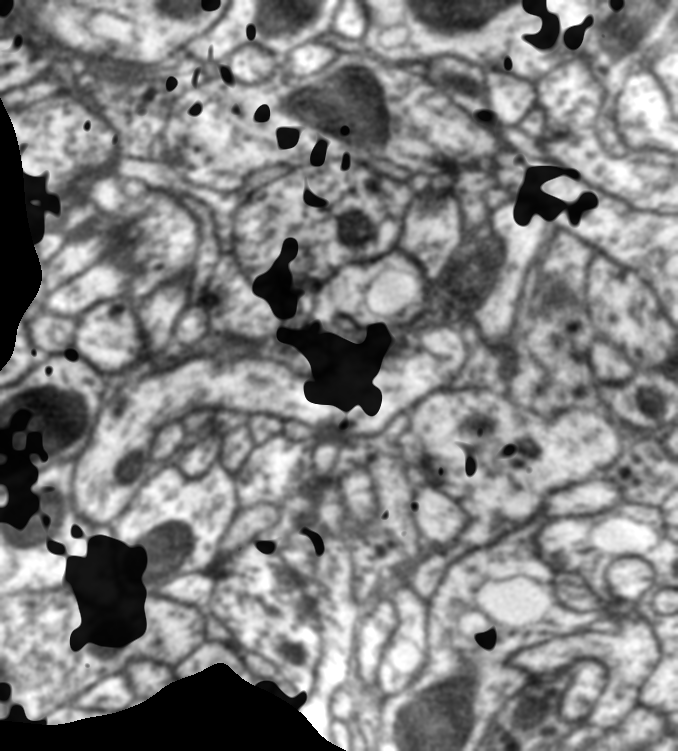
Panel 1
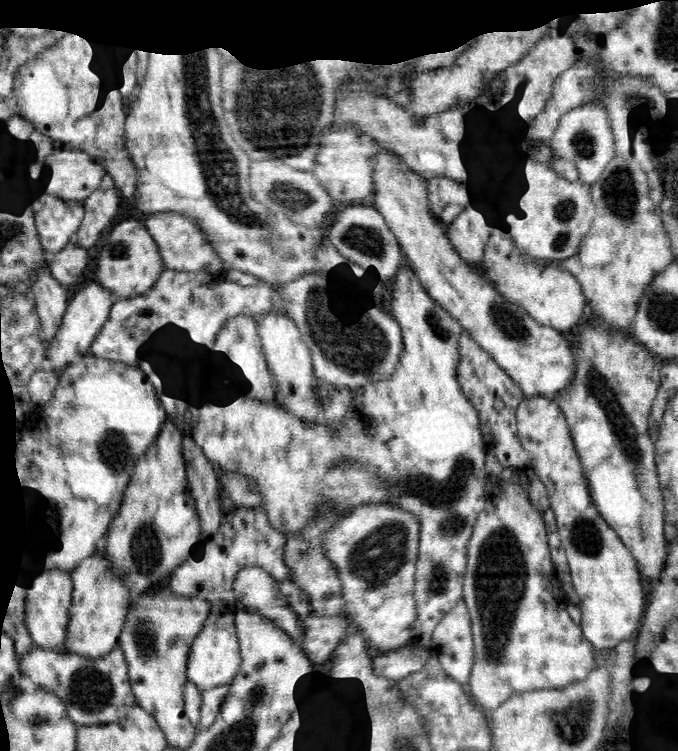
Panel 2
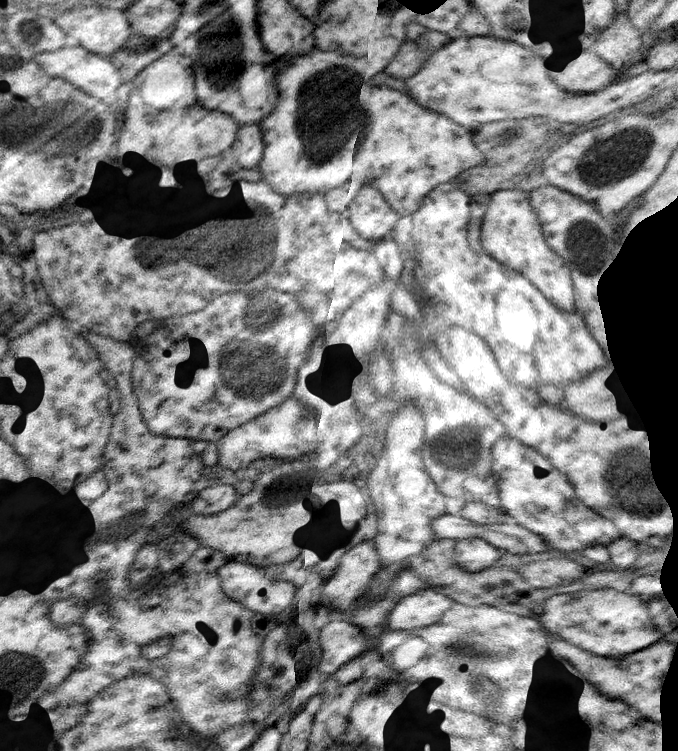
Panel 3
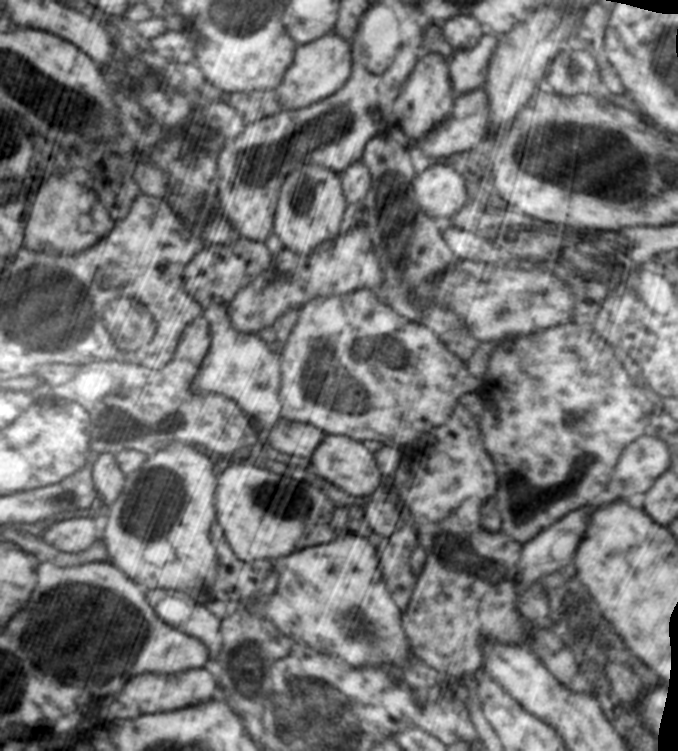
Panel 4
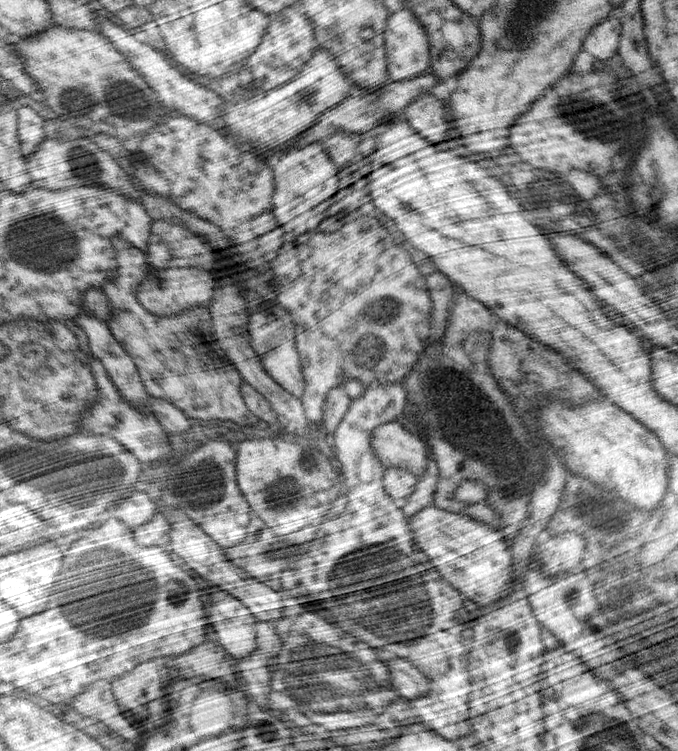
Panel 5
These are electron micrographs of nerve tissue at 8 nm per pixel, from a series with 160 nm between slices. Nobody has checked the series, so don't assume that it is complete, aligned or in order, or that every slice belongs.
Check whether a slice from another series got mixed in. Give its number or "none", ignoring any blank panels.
2

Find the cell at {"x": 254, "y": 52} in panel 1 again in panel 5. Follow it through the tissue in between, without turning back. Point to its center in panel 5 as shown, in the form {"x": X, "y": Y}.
{"x": 425, "y": 114}

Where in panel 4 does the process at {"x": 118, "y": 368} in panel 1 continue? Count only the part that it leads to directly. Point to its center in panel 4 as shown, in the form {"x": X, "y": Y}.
{"x": 643, "y": 462}

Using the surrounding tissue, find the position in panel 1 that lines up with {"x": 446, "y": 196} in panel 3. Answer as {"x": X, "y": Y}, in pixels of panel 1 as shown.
{"x": 582, "y": 77}

